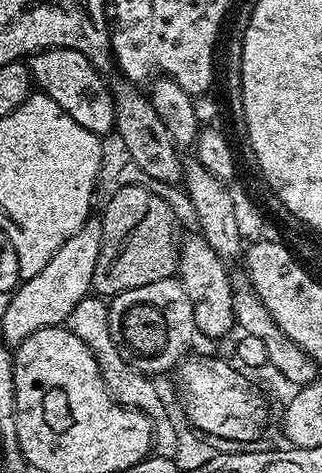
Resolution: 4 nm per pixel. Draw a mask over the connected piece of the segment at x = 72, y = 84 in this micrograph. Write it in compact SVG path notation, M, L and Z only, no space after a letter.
M48 48L35 52L27 59L29 72L35 85L45 91L54 102L58 102L80 126L85 126L96 136L103 137L115 129L116 106L112 91L105 84L105 77L81 51L73 48Z

